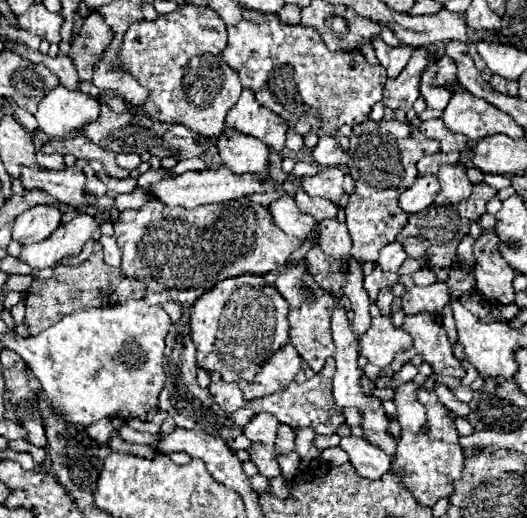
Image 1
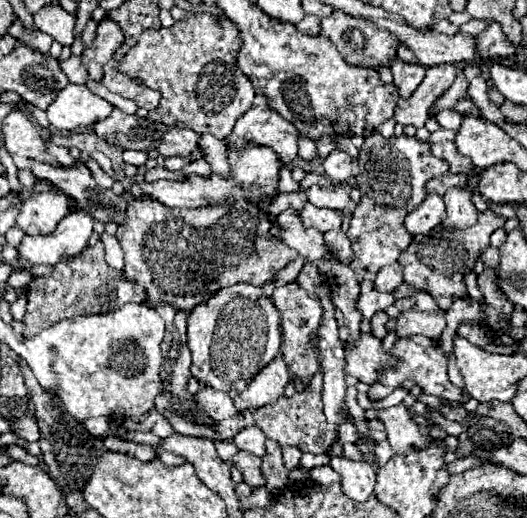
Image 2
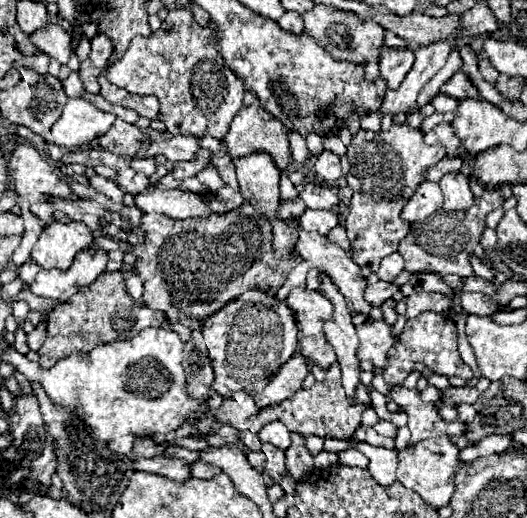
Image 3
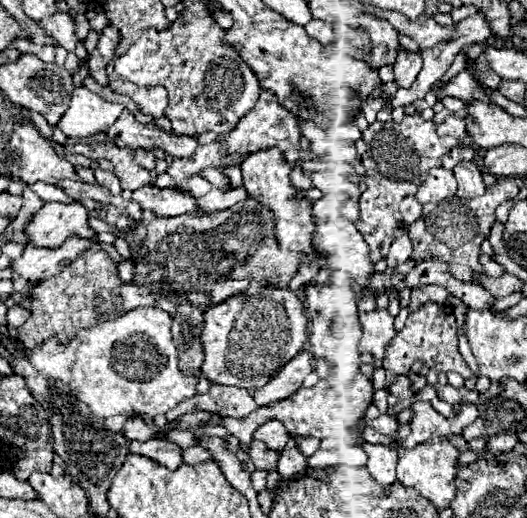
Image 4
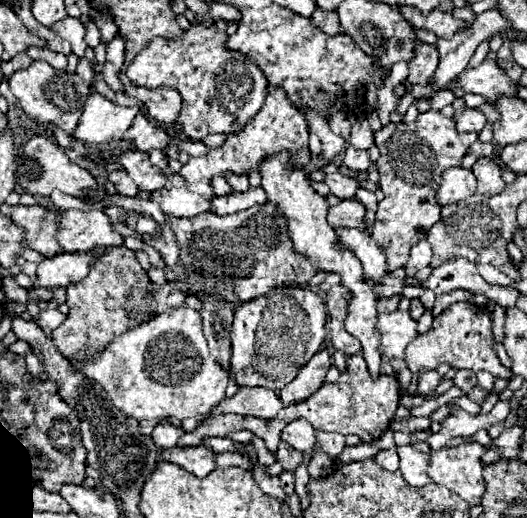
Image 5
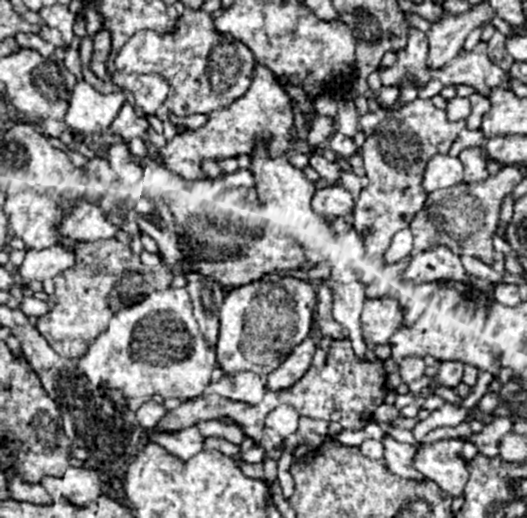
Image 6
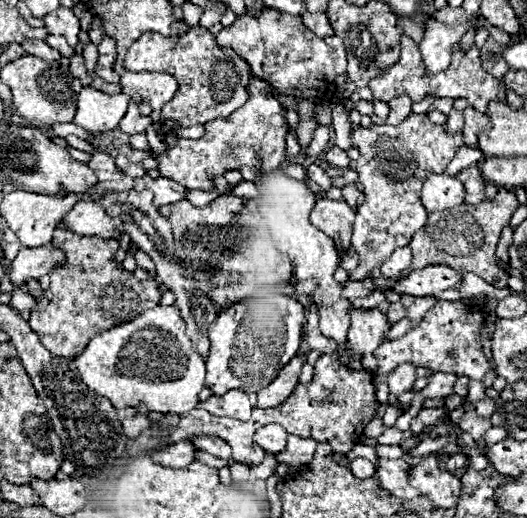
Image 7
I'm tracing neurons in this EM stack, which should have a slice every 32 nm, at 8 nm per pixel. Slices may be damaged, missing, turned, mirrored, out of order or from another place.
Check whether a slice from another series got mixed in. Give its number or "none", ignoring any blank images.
none

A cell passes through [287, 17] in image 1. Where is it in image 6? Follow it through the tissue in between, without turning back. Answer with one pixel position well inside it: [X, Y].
[323, 7]

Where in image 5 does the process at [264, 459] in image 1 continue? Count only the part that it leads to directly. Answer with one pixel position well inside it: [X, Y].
[291, 460]

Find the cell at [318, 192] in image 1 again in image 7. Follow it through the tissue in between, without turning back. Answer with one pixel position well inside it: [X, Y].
[316, 174]

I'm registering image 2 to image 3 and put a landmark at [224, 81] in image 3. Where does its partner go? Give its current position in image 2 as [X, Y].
[234, 83]

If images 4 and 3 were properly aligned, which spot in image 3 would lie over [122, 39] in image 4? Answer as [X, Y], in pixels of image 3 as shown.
[111, 50]

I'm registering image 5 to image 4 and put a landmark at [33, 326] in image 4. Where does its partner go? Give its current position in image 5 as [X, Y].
[69, 328]

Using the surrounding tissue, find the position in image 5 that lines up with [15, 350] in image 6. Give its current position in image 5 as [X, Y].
[30, 362]

